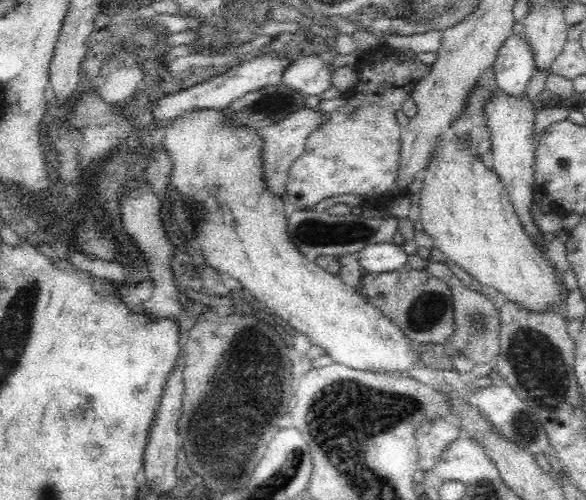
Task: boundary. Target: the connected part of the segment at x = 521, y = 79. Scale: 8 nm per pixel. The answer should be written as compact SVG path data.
M510 35L495 58L496 92L510 97L523 97L535 74L534 57L525 37Z

